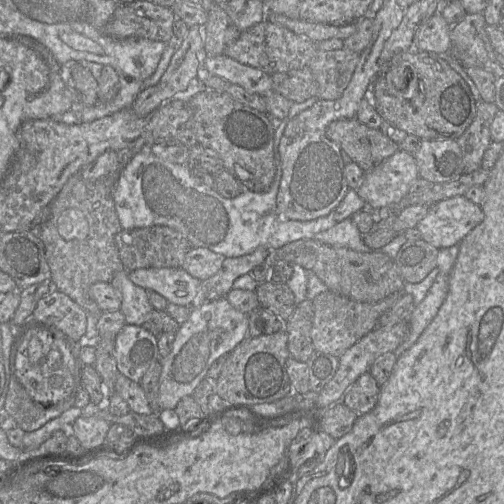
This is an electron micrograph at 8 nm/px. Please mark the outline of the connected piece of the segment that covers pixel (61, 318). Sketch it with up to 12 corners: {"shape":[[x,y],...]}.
{"shape":[[57,290],[42,297],[34,321],[75,342],[86,333],[81,306]]}

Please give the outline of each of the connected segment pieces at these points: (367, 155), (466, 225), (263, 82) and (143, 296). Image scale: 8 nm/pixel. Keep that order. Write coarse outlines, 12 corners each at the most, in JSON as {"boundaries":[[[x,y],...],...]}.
{"boundaries":[[[357,118],[332,121],[326,136],[364,171],[399,150]],[[464,195],[430,207],[416,228],[437,249],[451,247],[484,219]],[[224,54],[208,56],[204,67],[241,86],[264,96],[273,90],[271,75],[239,63]],[[125,269],[110,283],[126,323],[143,326],[153,310],[147,290]]]}

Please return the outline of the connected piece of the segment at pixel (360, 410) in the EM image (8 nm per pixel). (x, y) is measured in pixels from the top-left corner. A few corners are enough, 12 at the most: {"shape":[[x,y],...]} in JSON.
{"shape":[[370,372],[362,374],[341,402],[358,415],[370,412],[380,386]]}

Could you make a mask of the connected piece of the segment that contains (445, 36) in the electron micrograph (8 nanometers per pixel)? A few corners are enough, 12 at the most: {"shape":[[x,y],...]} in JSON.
{"shape":[[440,11],[417,34],[417,49],[449,53],[451,26]]}

